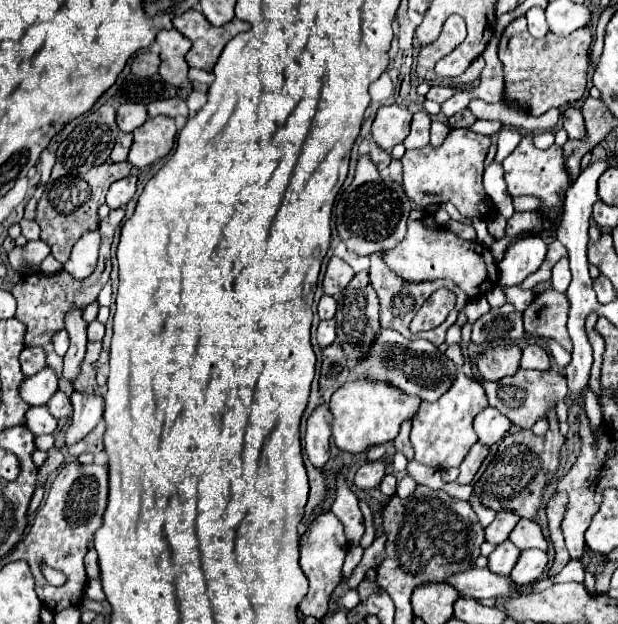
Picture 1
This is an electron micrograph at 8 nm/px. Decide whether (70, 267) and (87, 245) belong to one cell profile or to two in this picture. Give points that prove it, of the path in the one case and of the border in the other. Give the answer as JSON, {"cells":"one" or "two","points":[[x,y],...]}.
{"cells":"one","points":[[82,258]]}

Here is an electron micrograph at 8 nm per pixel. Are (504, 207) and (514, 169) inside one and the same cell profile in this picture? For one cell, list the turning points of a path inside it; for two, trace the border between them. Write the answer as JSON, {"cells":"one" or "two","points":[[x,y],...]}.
{"cells":"two","points":[[502,163],[504,169],[505,183],[507,184],[507,191],[509,192],[509,195],[512,195],[512,197]]}

